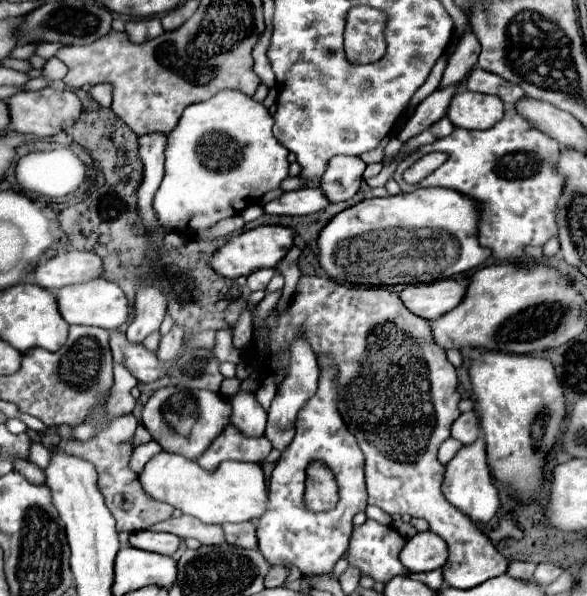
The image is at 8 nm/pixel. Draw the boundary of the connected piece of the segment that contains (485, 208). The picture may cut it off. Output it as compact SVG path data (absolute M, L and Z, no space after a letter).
M507 107L499 123L485 131L453 129L453 135L437 139L403 159L393 173L401 191L413 191L417 185L403 181L403 171L419 157L431 151L449 153L449 159L425 177L419 187L447 187L473 199L479 207L479 245L491 249L499 261L523 259L525 247L543 247L551 237L557 237L557 203L565 189L565 175L557 169L561 147L549 135L535 129L515 107Z

